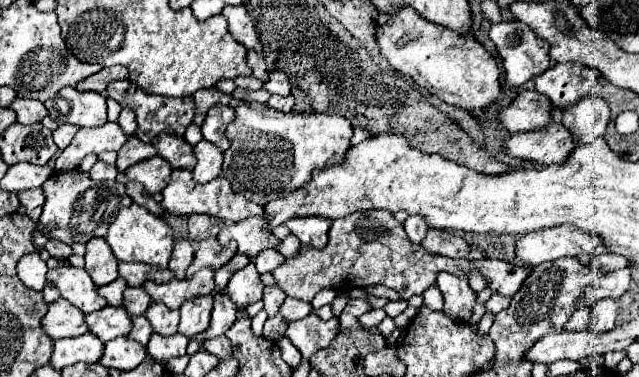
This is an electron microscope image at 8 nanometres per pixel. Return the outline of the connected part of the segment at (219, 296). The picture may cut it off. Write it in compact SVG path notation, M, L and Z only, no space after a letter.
M217 291L213 295L215 305L213 305L213 315L211 315L211 325L207 331L199 333L195 339L205 341L205 339L213 339L223 335L235 321L235 313L237 313L237 305L229 299L227 291Z

